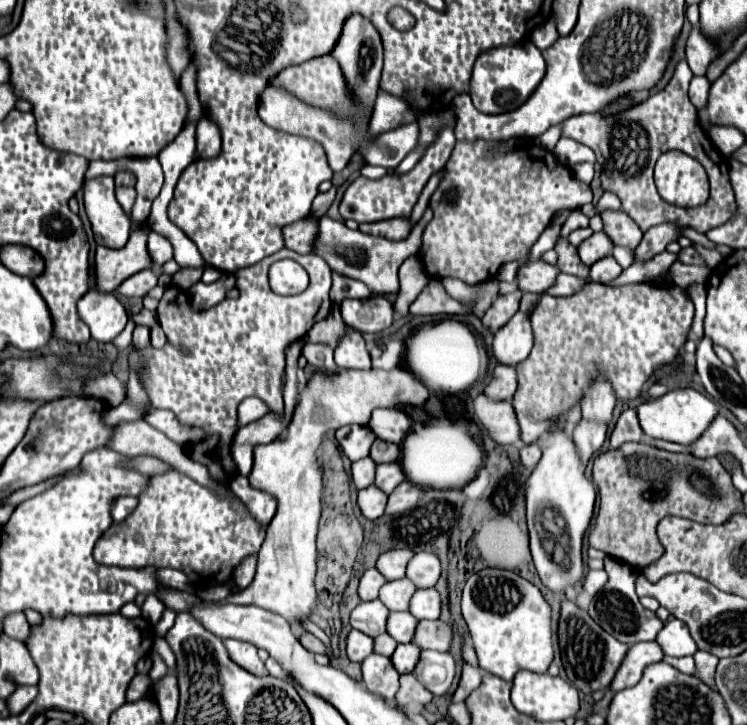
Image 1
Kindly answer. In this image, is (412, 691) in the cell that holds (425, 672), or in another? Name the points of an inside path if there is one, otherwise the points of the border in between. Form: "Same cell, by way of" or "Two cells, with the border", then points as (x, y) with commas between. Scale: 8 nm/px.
Two cells, with the border (412, 673), (416, 680), (428, 692), (433, 694), (433, 697)

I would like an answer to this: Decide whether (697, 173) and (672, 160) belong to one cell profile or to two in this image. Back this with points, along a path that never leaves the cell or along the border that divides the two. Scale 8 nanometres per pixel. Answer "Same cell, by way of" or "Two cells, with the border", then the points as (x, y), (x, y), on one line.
Same cell, by way of (690, 165)

